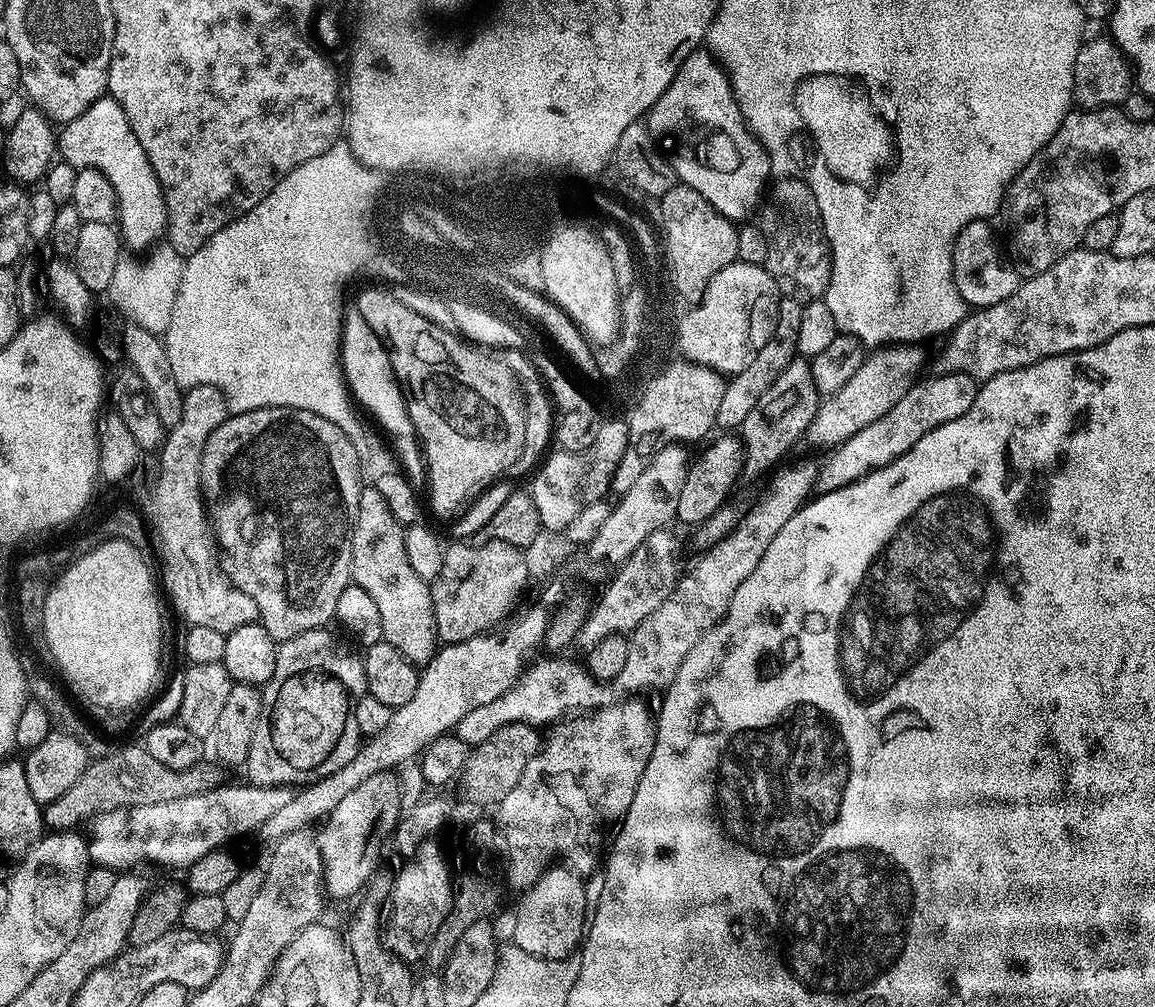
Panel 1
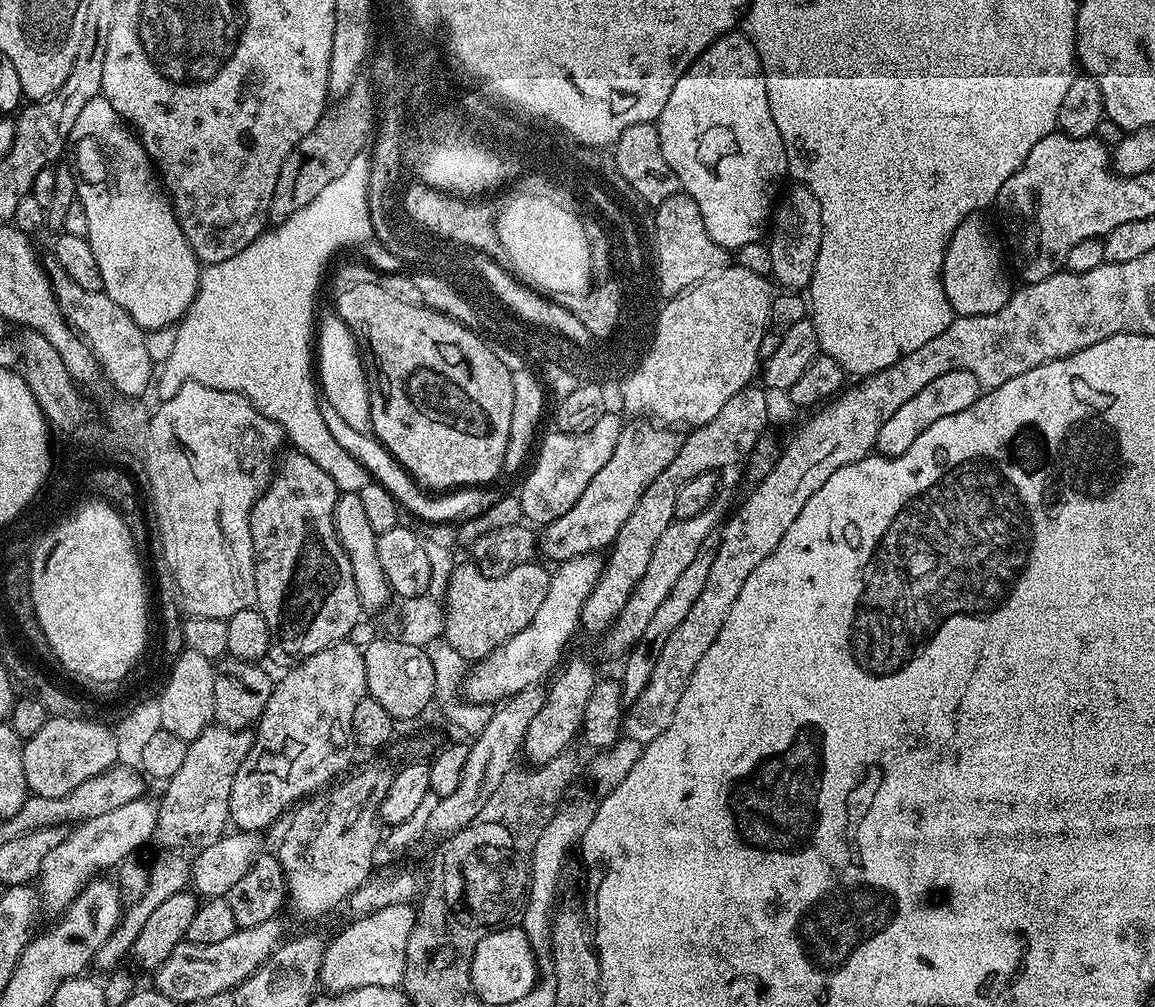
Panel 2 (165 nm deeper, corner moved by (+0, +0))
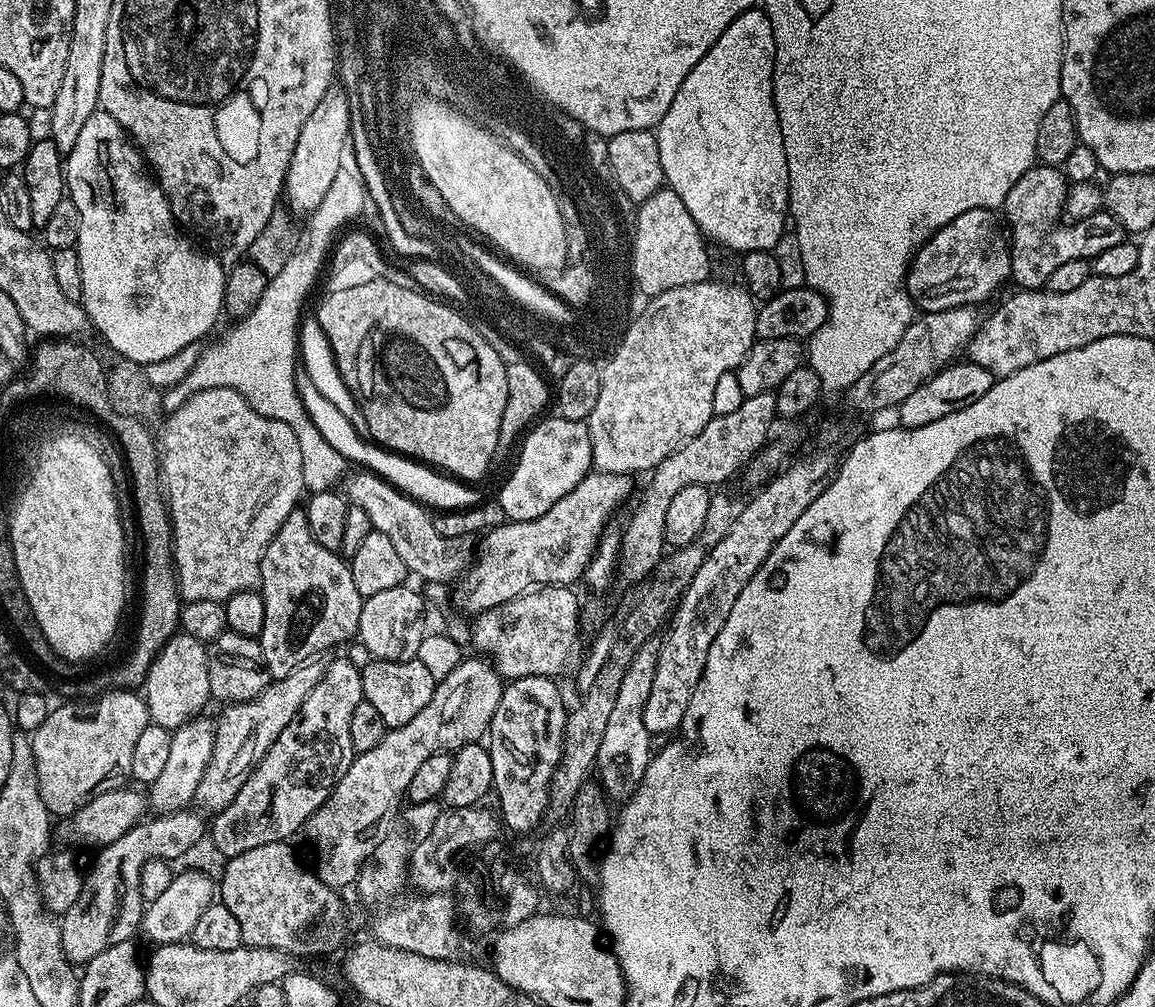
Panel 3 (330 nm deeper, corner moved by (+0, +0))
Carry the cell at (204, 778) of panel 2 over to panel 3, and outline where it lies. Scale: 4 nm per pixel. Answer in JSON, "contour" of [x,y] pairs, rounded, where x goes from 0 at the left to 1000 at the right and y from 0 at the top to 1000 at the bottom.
{"contour":[[[274,653],[261,657],[261,661],[255,661],[251,669],[243,675],[235,675],[219,695],[209,699],[198,699],[193,705],[190,715],[186,716],[187,732],[185,733],[185,749],[178,761],[178,769],[175,769],[175,777],[171,777],[169,797],[177,807],[186,808],[192,805],[210,785],[213,773],[225,758],[229,749],[237,741],[241,729],[251,721],[255,709],[261,701],[265,689],[275,681],[281,672],[281,656]]]}

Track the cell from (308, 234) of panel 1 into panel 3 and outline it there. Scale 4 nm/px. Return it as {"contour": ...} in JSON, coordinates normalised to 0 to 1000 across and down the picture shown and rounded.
{"contour":[[[286,181],[286,189],[282,189],[282,197],[279,197],[279,201],[266,215],[267,227],[261,230],[259,235],[259,242],[253,250],[250,259],[248,260],[241,274],[232,279],[232,284],[224,300],[219,304],[218,309],[214,314],[205,317],[201,323],[202,326],[191,336],[188,342],[184,342],[176,347],[171,361],[161,371],[161,375],[154,379],[149,385],[141,386],[141,408],[148,410],[154,407],[155,404],[162,399],[162,397],[170,389],[182,387],[183,385],[202,385],[206,391],[210,391],[210,395],[213,397],[215,402],[223,411],[227,411],[230,415],[237,415],[241,419],[248,419],[248,423],[251,423],[251,427],[255,427],[255,435],[258,435],[258,443],[261,447],[261,475],[263,476],[263,484],[268,490],[283,489],[290,486],[292,482],[297,478],[300,470],[303,465],[303,458],[296,451],[293,451],[293,447],[289,447],[289,443],[286,443],[286,439],[282,439],[282,435],[279,435],[279,431],[275,431],[275,425],[268,419],[268,413],[265,411],[265,405],[261,403],[260,395],[260,387],[256,383],[256,371],[258,368],[258,327],[261,317],[261,309],[260,305],[263,302],[263,297],[267,294],[267,289],[274,282],[274,277],[278,277],[277,265],[281,265],[281,253],[288,245],[287,237],[291,234],[291,229],[295,229],[299,225],[296,221],[298,211],[294,211],[294,203],[291,201],[291,187],[289,181]]]}

